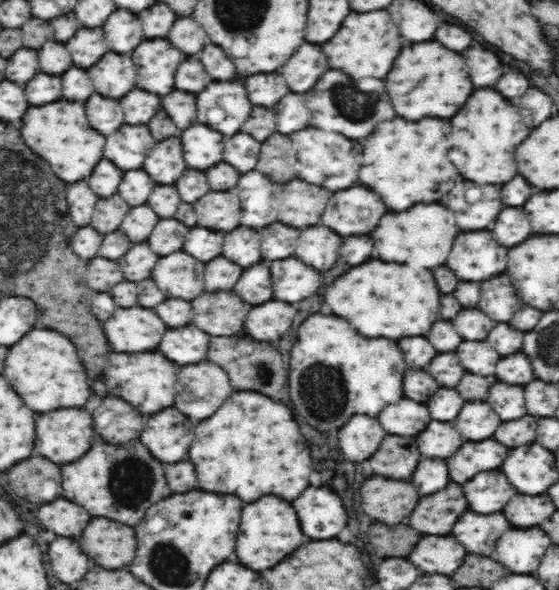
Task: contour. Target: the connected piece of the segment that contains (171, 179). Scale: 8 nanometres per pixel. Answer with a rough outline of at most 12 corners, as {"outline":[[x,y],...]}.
{"outline":[[178,138],[158,142],[144,170],[154,182],[174,184],[186,162]]}

